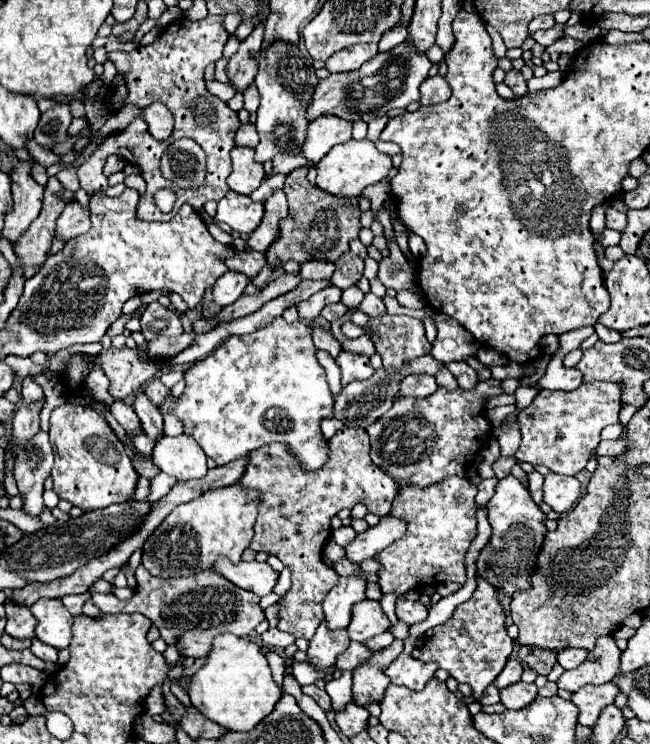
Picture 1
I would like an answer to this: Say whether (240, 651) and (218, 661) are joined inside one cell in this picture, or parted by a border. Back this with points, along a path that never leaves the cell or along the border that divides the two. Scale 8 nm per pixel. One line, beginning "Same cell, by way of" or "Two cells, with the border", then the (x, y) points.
Same cell, by way of (229, 656)

